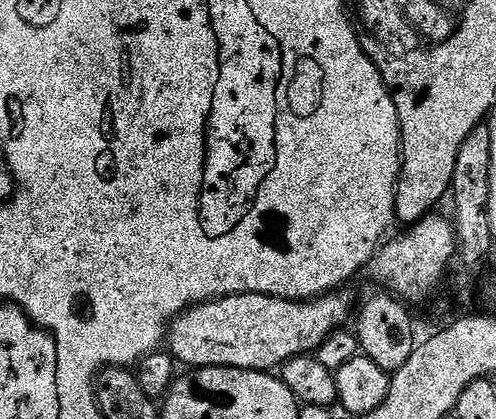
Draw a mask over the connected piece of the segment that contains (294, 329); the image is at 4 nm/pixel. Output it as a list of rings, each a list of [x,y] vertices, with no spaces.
[[[342,293],[320,295],[317,299],[295,301],[271,295],[229,295],[223,299],[212,299],[209,303],[199,303],[182,312],[168,327],[169,354],[179,364],[187,363],[190,369],[199,367],[231,367],[245,371],[273,372],[281,368],[289,359],[317,352],[327,337],[343,326],[346,318],[351,318],[350,299]]]

